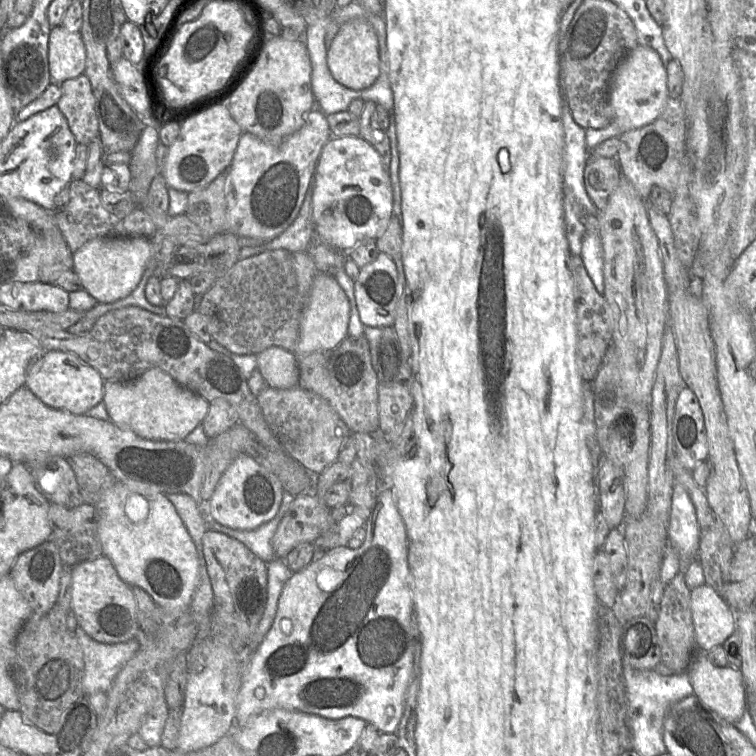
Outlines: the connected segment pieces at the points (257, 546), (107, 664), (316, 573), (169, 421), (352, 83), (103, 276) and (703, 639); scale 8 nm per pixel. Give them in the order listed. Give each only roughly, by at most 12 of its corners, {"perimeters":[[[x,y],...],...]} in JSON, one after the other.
{"perimeters":[[[284,491],[271,520],[255,529],[220,524],[225,535],[244,544],[261,560],[275,558],[272,545],[281,519],[295,496]],[[79,625],[85,697],[108,693],[139,650],[133,638],[101,643]],[[407,535],[285,583],[236,726],[283,708],[396,734],[415,674]],[[160,368],[105,381],[110,420],[178,441],[209,402]],[[363,19],[340,26],[327,63],[352,90],[380,74],[379,42]],[[96,238],[74,253],[73,271],[97,303],[140,283],[155,244]],[[707,584],[691,590],[696,645],[708,652],[737,630],[737,616]]]}

